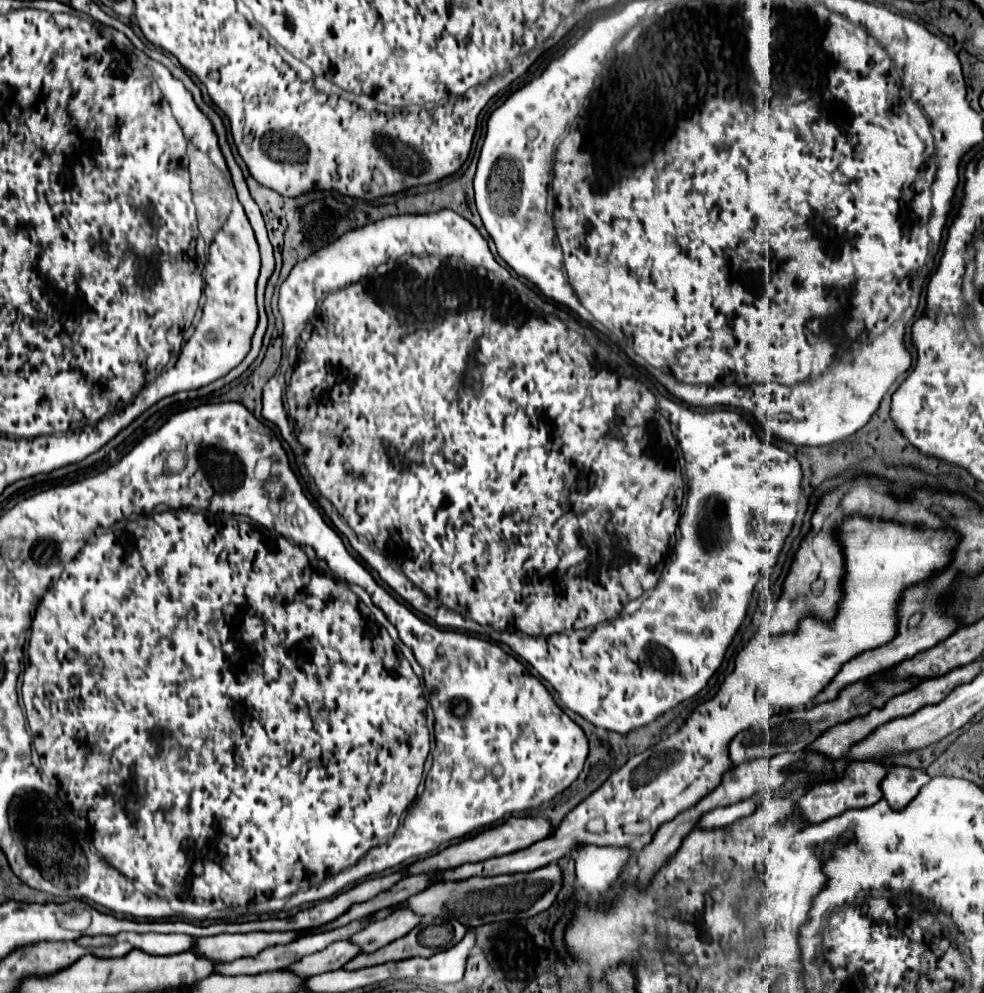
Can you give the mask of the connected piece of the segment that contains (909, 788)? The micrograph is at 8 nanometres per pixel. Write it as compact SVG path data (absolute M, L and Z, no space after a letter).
M888 765L888 773L880 783L880 789L892 809L902 809L916 797L920 787L926 785L928 781L930 777L924 769Z

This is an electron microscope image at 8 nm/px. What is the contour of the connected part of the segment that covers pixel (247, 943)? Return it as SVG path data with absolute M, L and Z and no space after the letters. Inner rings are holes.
M308 931L286 933L244 933L244 935L214 935L196 939L196 953L216 957L216 961L236 961L242 957L256 957L260 951L274 945L288 945Z

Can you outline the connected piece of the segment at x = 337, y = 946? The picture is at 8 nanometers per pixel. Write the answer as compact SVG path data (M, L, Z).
M340 941L330 945L328 949L314 953L310 957L300 959L298 963L290 965L290 971L300 973L302 977L312 977L312 975L320 975L320 973L328 973L328 971L336 971L340 967L344 967L352 957L360 955L362 949L356 947L356 943L352 941Z

